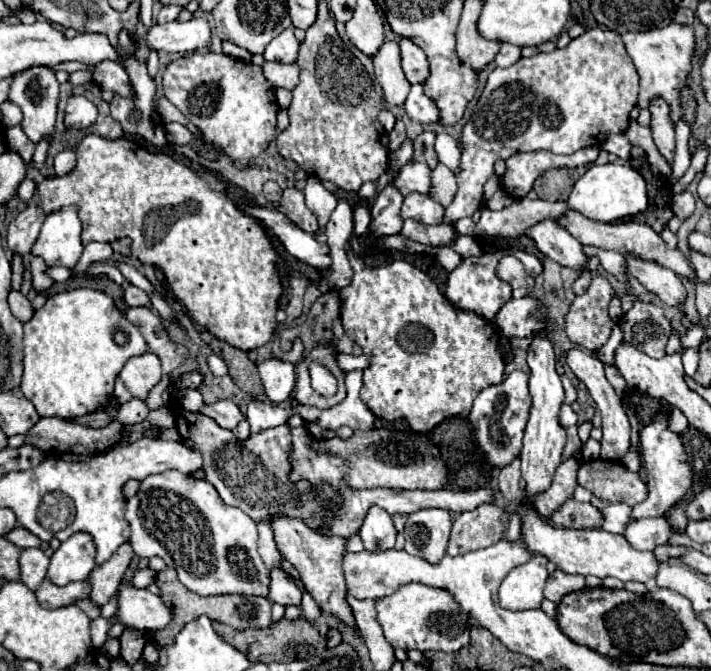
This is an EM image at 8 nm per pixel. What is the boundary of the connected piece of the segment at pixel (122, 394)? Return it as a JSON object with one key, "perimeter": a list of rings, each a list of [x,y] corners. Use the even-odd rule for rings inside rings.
{"perimeter":[[[150,352],[138,358],[130,358],[122,372],[118,374],[114,398],[118,404],[124,404],[132,398],[146,400],[148,392],[158,384],[162,376],[162,368],[158,366],[158,358]]]}

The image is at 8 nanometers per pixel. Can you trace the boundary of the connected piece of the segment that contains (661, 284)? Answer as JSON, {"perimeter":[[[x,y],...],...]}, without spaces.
{"perimeter":[[[626,252],[624,260],[628,274],[634,276],[648,292],[654,292],[664,304],[676,306],[684,302],[686,290],[680,278],[670,268],[664,268],[654,260],[636,258],[632,252]]]}

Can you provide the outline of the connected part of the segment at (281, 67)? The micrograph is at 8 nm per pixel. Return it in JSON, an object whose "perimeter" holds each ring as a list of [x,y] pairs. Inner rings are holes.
{"perimeter":[[[264,62],[264,76],[274,88],[286,88],[294,90],[298,86],[300,68],[298,62],[294,64],[282,64],[282,62]]]}

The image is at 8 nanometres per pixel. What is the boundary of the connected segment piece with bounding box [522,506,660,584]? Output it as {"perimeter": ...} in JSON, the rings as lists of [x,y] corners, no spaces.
{"perimeter":[[[526,506],[526,514],[522,516],[522,540],[526,542],[528,550],[534,554],[542,554],[548,560],[556,562],[556,566],[568,574],[582,574],[582,576],[614,576],[622,582],[634,580],[646,584],[648,580],[656,578],[660,562],[652,552],[636,550],[622,534],[610,534],[600,528],[594,530],[556,530],[544,524],[536,510]]]}

